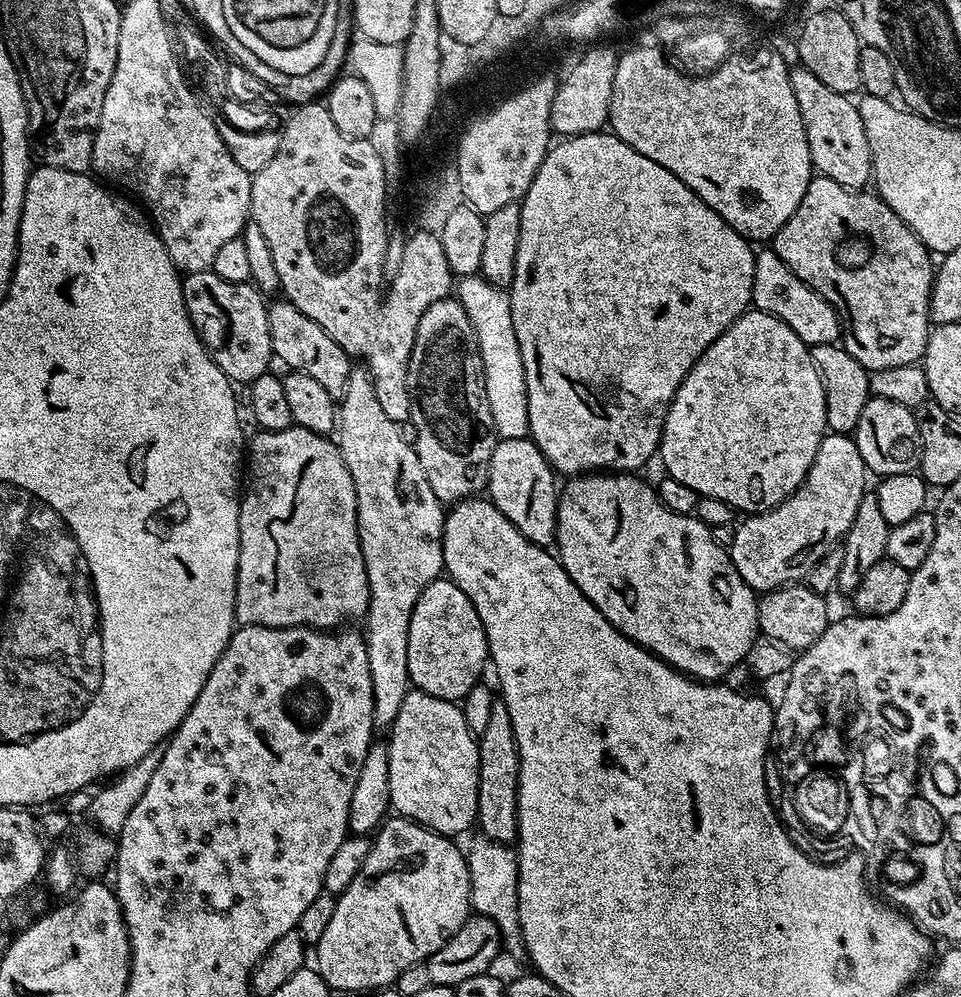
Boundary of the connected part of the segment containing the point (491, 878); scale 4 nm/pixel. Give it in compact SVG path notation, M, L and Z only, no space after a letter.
M477 835L477 840L466 848L470 874L470 908L475 915L490 918L498 926L505 949L518 954L524 952L518 914L518 862L516 853L507 844L500 844L489 836Z

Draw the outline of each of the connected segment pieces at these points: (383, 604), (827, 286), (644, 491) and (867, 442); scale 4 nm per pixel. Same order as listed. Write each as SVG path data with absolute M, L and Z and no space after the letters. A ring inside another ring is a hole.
M353 367L344 399L338 404L338 447L346 462L346 470L350 470L350 478L354 482L358 538L362 546L362 558L366 562L368 625L362 628L362 635L366 658L370 658L370 682L374 694L372 727L376 730L391 729L392 723L398 718L398 710L402 710L402 698L406 698L410 691L406 662L406 646L410 646L410 614L414 614L414 602L418 602L418 594L422 594L430 582L441 579L444 572L442 542L446 508L434 490L430 490L430 482L426 482L426 474L415 447L409 441L408 444L404 441L400 428L401 425L391 420L382 410L382 402L378 402L378 394L367 368Z
M813 175L812 181L806 186L806 194L802 194L802 202L798 202L798 210L794 210L794 214L790 214L788 221L776 231L776 235L770 241L770 248L771 251L778 254L778 258L782 258L782 262L786 262L786 266L790 266L790 270L794 270L794 274L798 274L798 278L802 278L802 282L806 282L806 286L810 286L815 292L822 294L822 298L826 298L826 302L830 302L830 306L834 306L840 319L842 346L851 356L858 358L858 362L863 368L867 368L869 373L874 373L878 370L886 370L886 366L915 364L923 357L930 331L928 307L932 301L934 260L932 264L933 257L930 255L928 247L884 200L876 194L867 196L866 193L867 191L864 190L843 188L838 182L825 176Z
M617 472L615 474L581 474L571 477L567 481L568 485L561 487L558 492L556 502L556 539L554 541L555 551L558 553L560 565L570 574L570 578L578 586L580 593L626 638L633 640L635 644L640 644L649 652L665 660L671 668L677 668L686 676L691 676L693 680L701 682L720 682L725 679L724 675L745 659L748 651L758 640L758 603L757 593L753 592L751 586L738 574L734 566L729 549L718 546L714 542L714 534L711 528L705 526L696 515L683 516L674 514L662 504L656 497L656 489L650 483L639 480L639 475L627 472Z
M872 396L862 406L862 418L858 418L858 426L854 433L858 446L858 454L862 454L862 462L869 473L877 472L877 477L883 478L890 474L906 474L914 472L920 466L920 435L916 425L916 414L913 409L898 406L898 402L889 402L887 398Z

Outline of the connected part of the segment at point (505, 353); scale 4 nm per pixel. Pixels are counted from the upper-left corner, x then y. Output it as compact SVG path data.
M479 274L459 277L454 292L466 310L466 318L470 318L470 326L474 326L474 334L482 358L486 402L490 402L490 414L494 418L497 437L501 440L529 439L526 370L522 366L522 350L518 346L518 334L514 334L511 295L505 289L486 282Z

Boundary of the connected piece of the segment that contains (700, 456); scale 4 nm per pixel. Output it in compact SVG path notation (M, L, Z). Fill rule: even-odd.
M749 310L744 312L736 319L736 321L726 329L720 337L715 340L709 346L708 349L701 354L698 358L698 362L694 362L692 364L692 369L686 374L686 378L684 381L680 383L678 386L678 390L674 394L674 398L672 399L672 405L668 408L668 413L666 414L666 422L664 423L664 429L662 430L662 434L660 435L660 446L658 449L658 460L661 460L664 463L664 472L669 476L673 476L674 478L678 478L678 482L684 483L686 486L690 486L690 490L694 490L697 494L697 497L709 496L710 498L718 498L718 502L726 502L728 505L732 507L737 513L740 514L755 514L757 512L767 512L768 509L773 508L774 506L778 506L780 503L785 500L787 496L790 494L794 494L794 490L804 481L806 478L806 474L810 470L810 466L814 462L814 454L818 454L818 446L824 440L826 435L828 423L826 422L826 398L824 397L824 387L822 386L822 382L820 381L820 375L818 374L818 370L814 370L814 362L812 361L812 353L810 351L809 345L806 345L802 342L802 338L798 338L798 334L794 334L794 330L790 330L790 326L786 326L786 322L782 322L778 318L774 318L770 314L766 314L765 312L758 312L755 310Z

